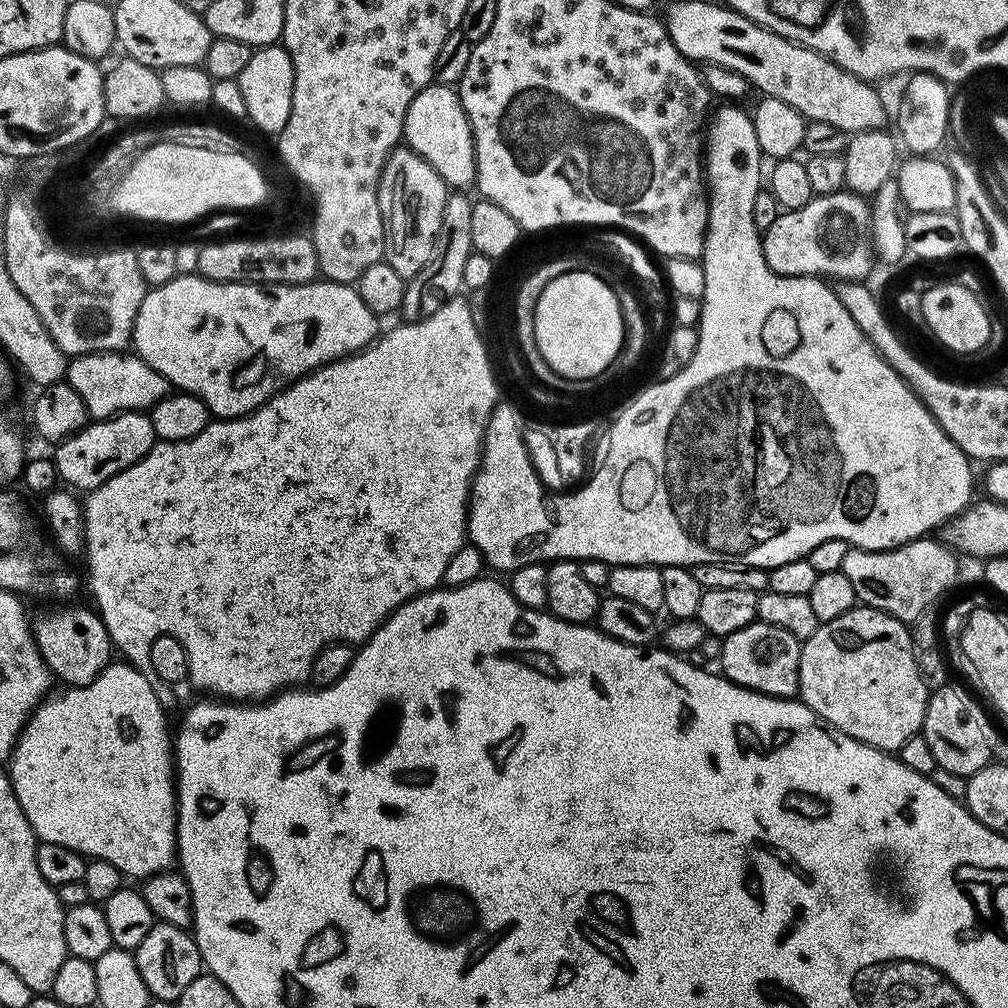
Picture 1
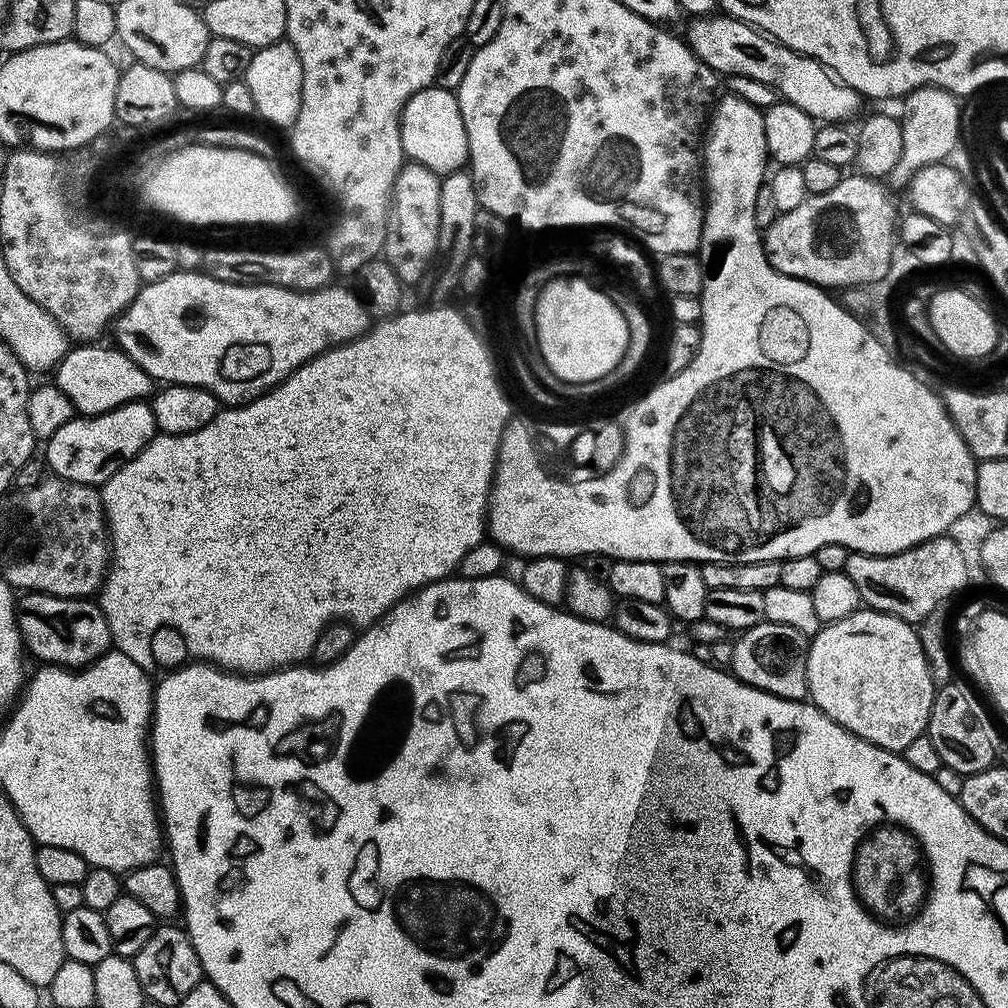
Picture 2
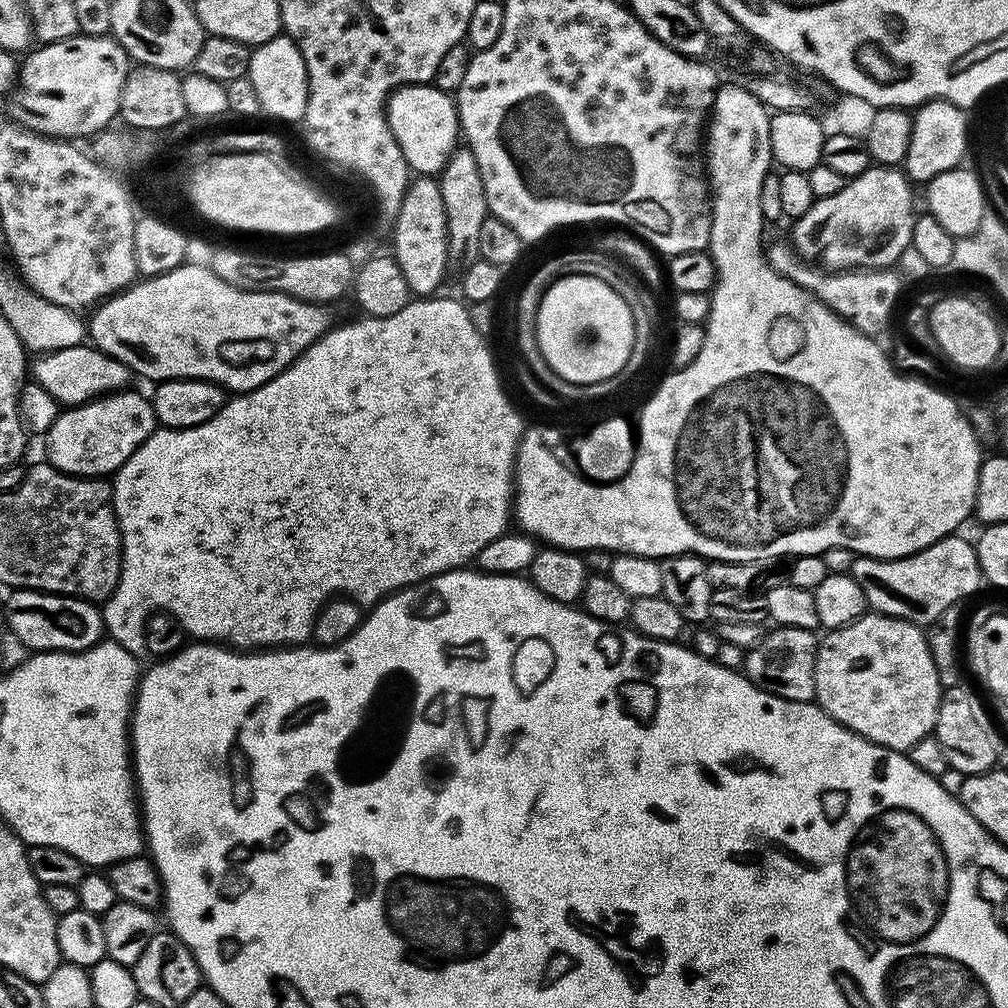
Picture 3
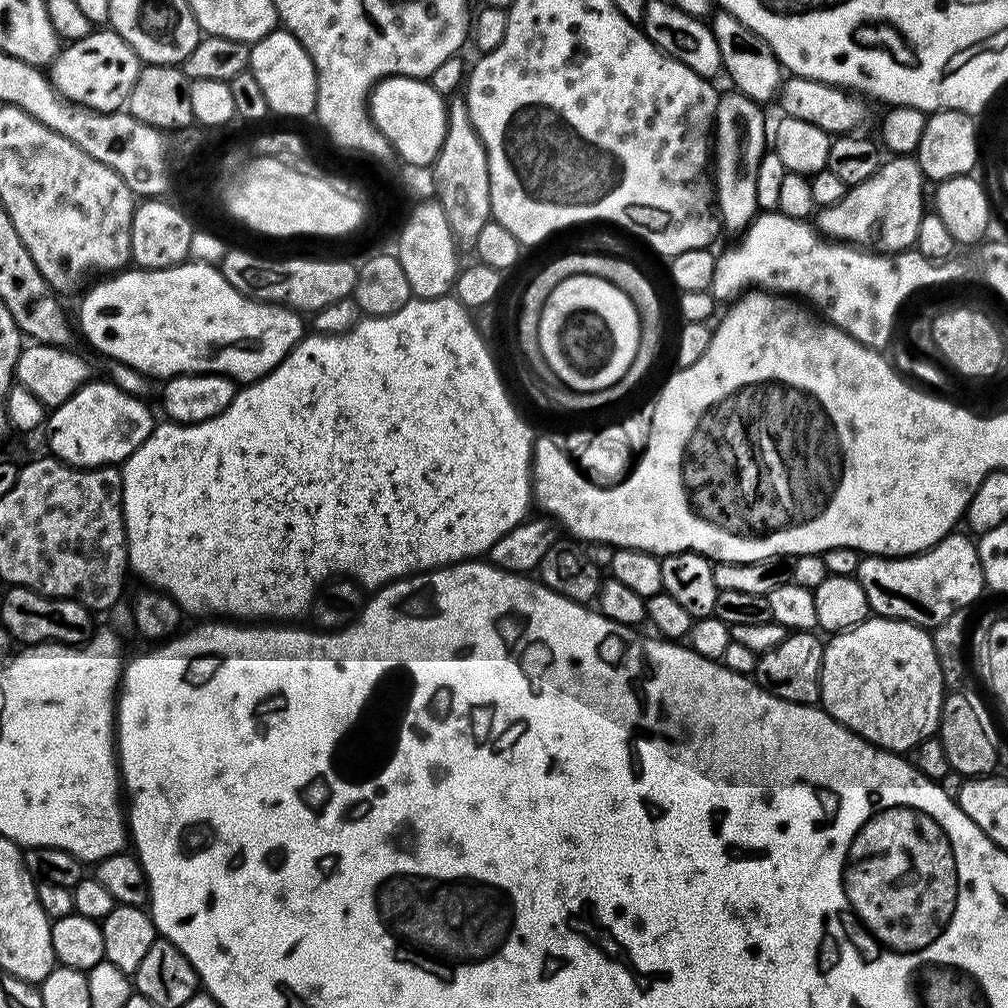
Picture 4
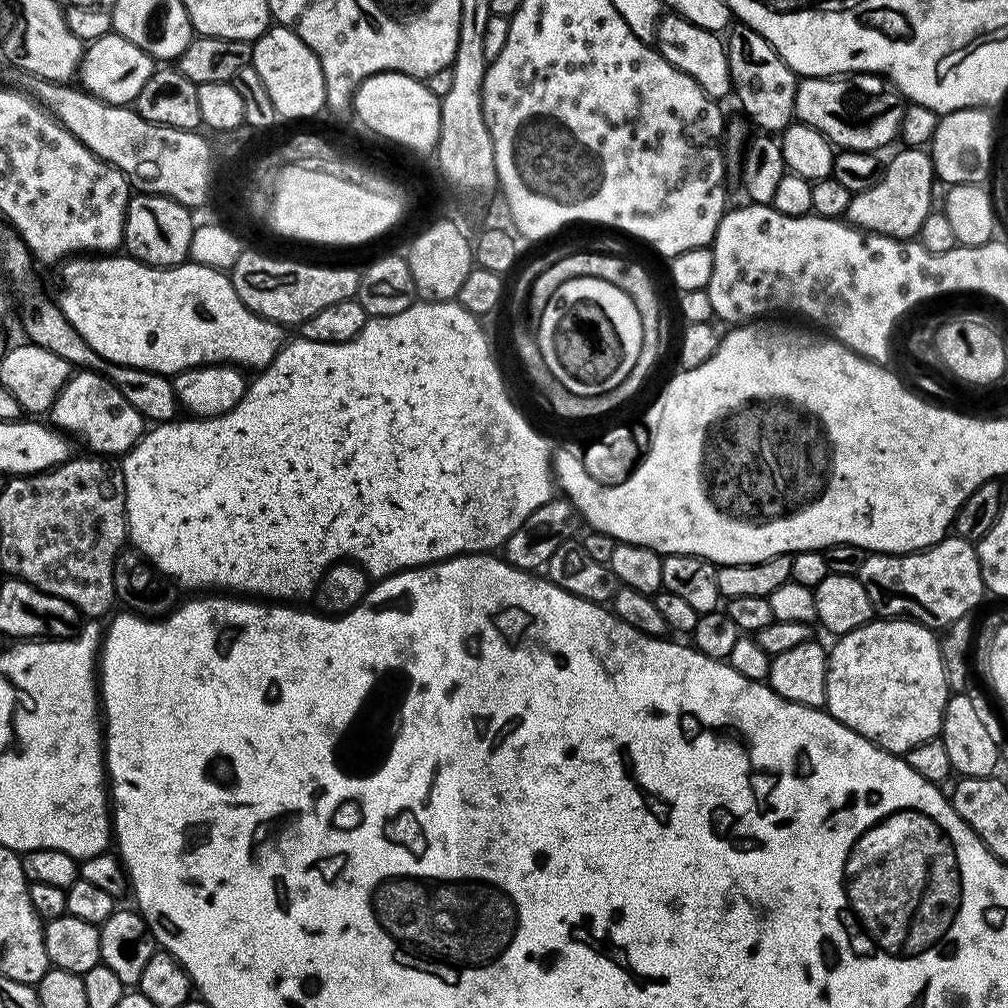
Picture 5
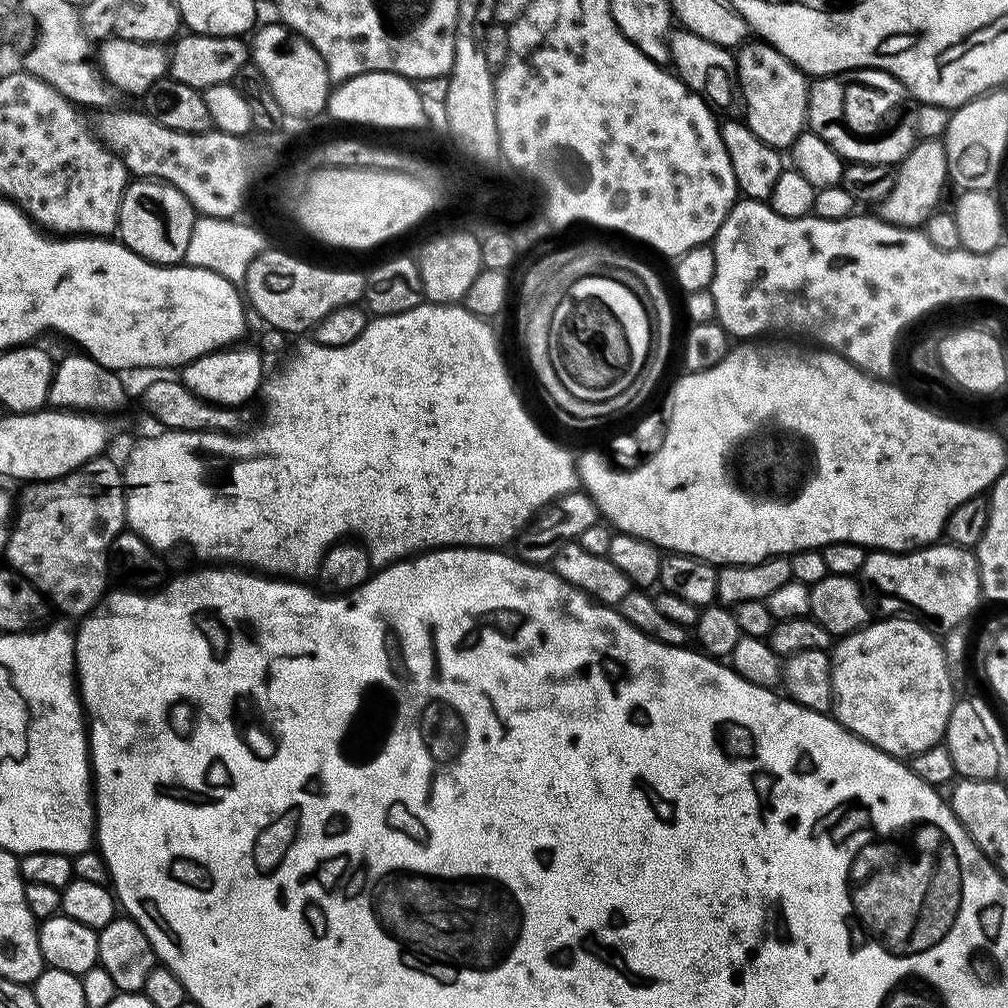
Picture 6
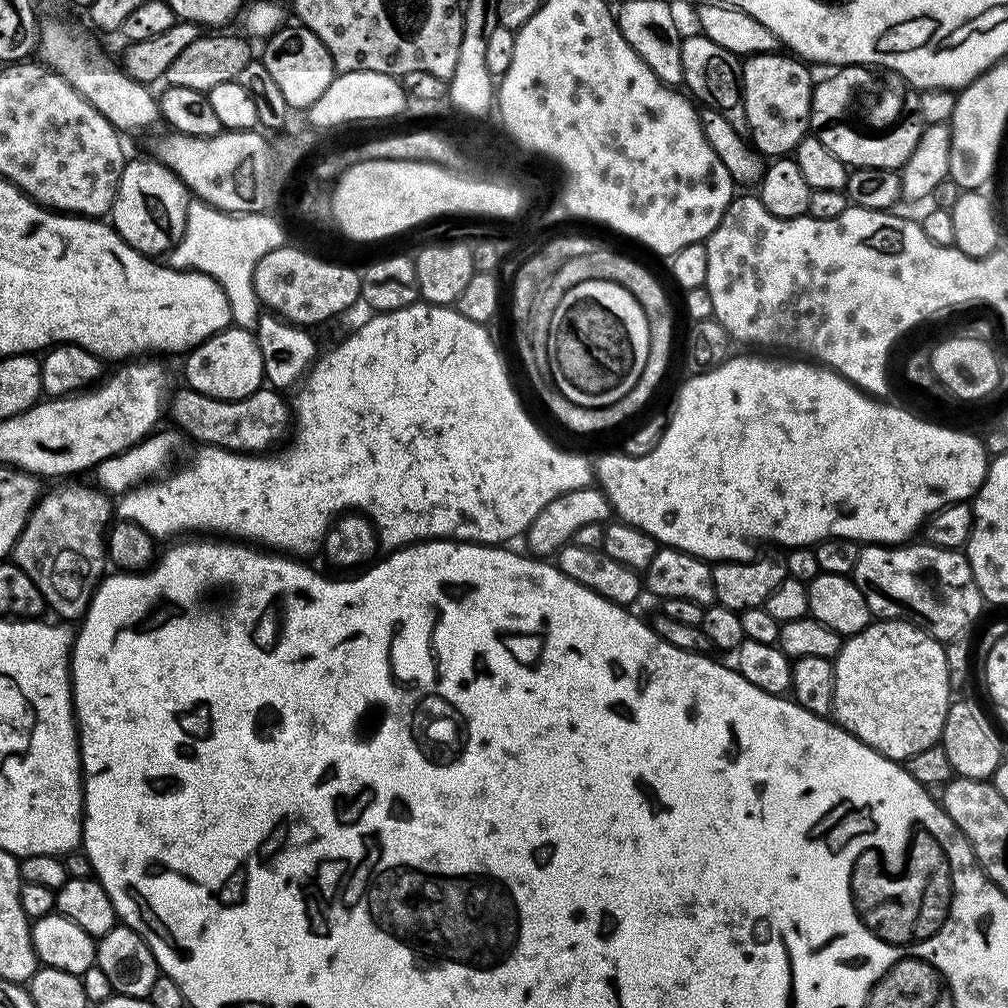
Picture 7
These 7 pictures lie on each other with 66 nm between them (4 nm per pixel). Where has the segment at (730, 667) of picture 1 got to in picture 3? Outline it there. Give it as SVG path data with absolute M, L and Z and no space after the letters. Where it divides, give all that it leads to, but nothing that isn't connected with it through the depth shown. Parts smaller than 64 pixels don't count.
M779 626L773 627L771 630L773 632L765 631L761 640L752 648L747 649L743 671L753 682L759 682L764 686L774 686L778 698L793 700L799 704L815 701L814 662L818 647L817 633L813 630Z

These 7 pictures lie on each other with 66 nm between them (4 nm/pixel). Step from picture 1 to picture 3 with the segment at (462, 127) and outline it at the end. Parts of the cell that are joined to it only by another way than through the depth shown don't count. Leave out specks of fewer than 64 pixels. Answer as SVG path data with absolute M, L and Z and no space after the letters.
M413 84L406 88L398 88L388 97L388 125L390 126L402 154L406 158L409 169L424 178L436 178L448 165L452 153L457 151L461 143L460 116L456 112L456 101L449 93L438 90L427 84Z

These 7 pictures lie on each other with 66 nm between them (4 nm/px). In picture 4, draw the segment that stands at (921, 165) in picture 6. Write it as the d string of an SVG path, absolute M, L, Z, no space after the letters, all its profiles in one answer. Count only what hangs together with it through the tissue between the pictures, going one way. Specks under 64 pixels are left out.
M893 155L888 159L881 163L879 171L872 177L866 178L861 184L851 185L846 198L839 200L834 207L819 209L818 228L825 237L877 254L907 252L915 245L918 222L922 222L926 211L926 178L922 174L920 163L911 155Z

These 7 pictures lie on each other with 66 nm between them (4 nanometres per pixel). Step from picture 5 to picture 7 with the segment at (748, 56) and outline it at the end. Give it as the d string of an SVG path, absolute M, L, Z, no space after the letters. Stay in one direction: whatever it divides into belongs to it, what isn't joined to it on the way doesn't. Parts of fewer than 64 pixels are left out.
M777 51L758 56L749 56L743 61L740 70L740 87L744 90L742 115L746 121L747 131L752 131L751 143L756 152L768 158L784 158L795 150L801 140L809 135L810 110L812 109L812 89L814 79L808 73L809 65L792 54L780 56Z

